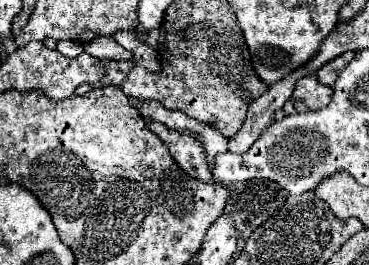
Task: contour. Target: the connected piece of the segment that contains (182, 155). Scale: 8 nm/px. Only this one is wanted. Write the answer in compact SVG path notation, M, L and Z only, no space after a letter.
M145 119L147 127L167 145L173 161L191 177L203 181L203 183L211 183L215 181L213 175L209 173L205 159L203 159L203 147L199 147L197 139L191 139L189 135L183 135L179 131L167 129L165 125L153 121L153 119Z

